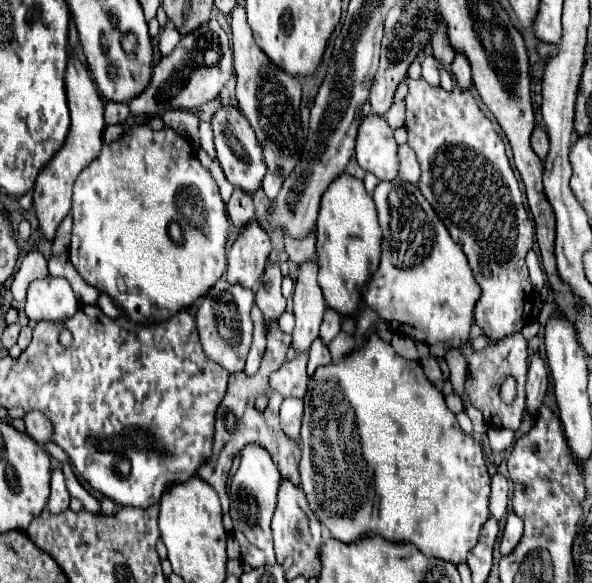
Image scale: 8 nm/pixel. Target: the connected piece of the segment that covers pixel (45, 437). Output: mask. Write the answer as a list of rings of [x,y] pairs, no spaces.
[[[27,412],[25,426],[27,426],[27,434],[39,446],[45,446],[47,442],[53,442],[53,424],[45,416],[41,416],[41,412]]]

